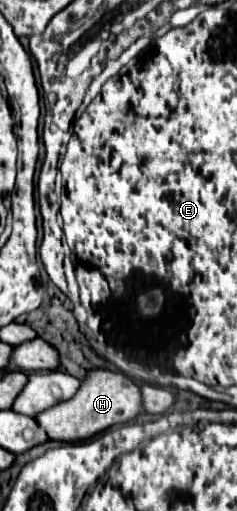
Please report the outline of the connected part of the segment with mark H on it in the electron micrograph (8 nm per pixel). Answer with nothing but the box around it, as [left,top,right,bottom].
[36,369,142,441]

